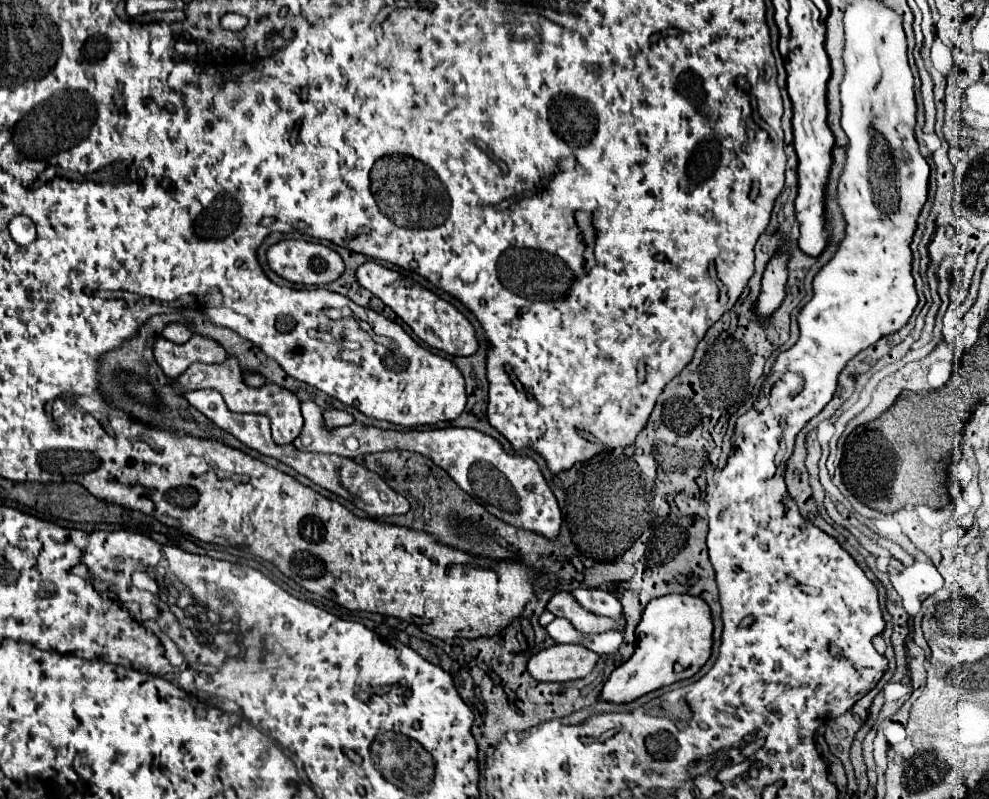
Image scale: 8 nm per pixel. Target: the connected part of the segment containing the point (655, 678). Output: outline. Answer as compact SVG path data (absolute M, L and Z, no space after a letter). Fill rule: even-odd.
M668 594L662 598L654 598L648 602L642 620L636 628L636 650L630 656L628 662L620 664L608 678L608 682L604 684L602 692L600 692L600 700L604 702L612 702L612 704L626 704L632 702L648 692L654 692L658 688L670 686L674 682L692 678L710 658L712 654L712 616L710 616L710 608L708 604L698 598L698 596L690 596L690 594ZM674 664L682 666L682 672L674 672Z

